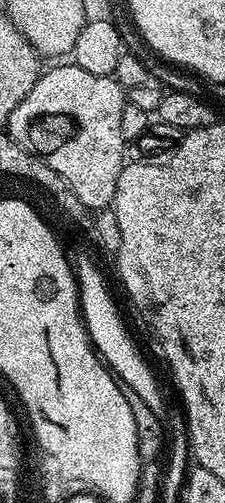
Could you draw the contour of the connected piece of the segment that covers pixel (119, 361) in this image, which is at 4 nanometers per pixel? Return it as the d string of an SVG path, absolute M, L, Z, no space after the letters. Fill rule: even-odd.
M86 254L80 261L80 281L84 281L84 283L77 289L81 317L84 320L88 337L92 341L92 346L109 370L120 381L129 384L141 396L145 404L149 405L150 411L163 416L166 413L166 407L158 383L130 337L125 323L118 315L118 307L104 283L101 271L93 261L94 259L89 254Z

